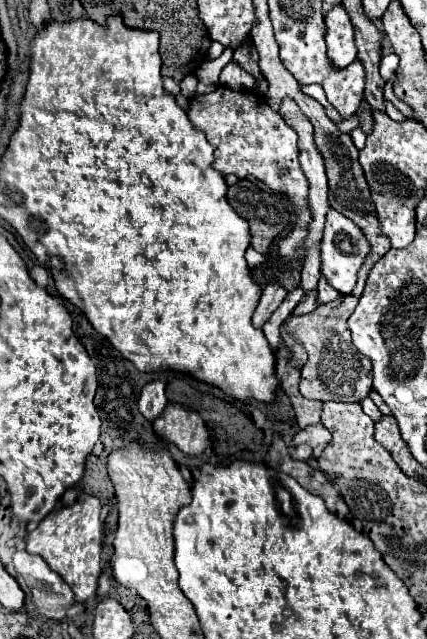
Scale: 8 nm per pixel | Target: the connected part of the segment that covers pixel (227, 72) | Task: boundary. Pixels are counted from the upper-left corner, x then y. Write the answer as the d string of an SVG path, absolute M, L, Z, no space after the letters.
M231 60L221 76L219 76L219 82L227 88L243 88L243 90L253 90L255 88L255 78L251 74L247 74L235 60Z

